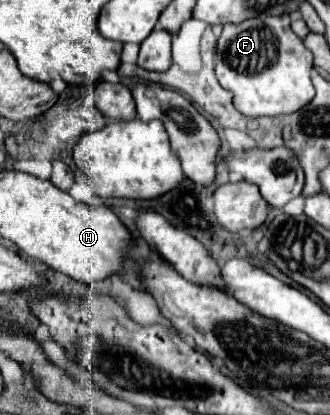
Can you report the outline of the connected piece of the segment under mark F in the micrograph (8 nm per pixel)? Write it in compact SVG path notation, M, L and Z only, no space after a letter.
M290 16L248 18L240 24L226 24L216 44L216 78L232 92L236 110L244 116L278 116L306 106L314 98L310 80L312 54L290 28Z

